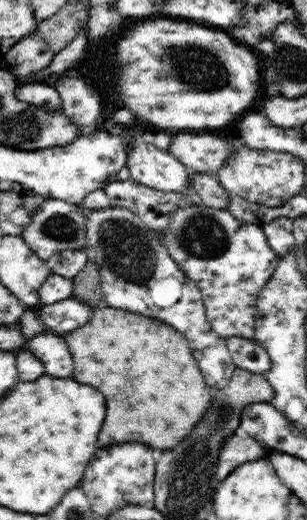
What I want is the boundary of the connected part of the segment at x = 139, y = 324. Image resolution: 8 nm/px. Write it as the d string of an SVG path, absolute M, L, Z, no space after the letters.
M99 305L95 307L94 312L92 313L91 319L88 321L88 324L86 326L81 326L80 328L76 328L76 330L70 332L70 334L66 334L64 336L64 340L66 343L68 343L68 346L70 346L70 352L72 352L72 358L74 361L74 378L76 380L80 380L82 384L92 384L94 388L98 388L104 396L106 396L106 404L108 404L108 418L104 420L104 426L102 426L102 432L100 432L100 442L104 442L104 444L118 444L118 442L128 442L128 440L140 440L140 442L144 442L144 444L148 444L148 446L152 446L152 448L158 448L158 450L168 450L168 448L174 448L174 446L178 446L180 444L180 440L184 440L184 436L194 428L194 424L198 425L198 420L201 420L200 416L202 416L202 412L206 412L207 408L210 406L210 398L212 398L212 395L210 392L214 389L211 386L208 386L206 382L204 382L204 376L202 376L202 372L200 372L200 368L198 368L198 362L194 360L194 356L192 356L192 352L190 352L190 348L188 348L188 339L186 337L182 336L180 334L180 331L174 330L170 324L164 322L160 322L160 320L153 319L152 317L144 316L140 313L134 313L130 311L124 311L124 309L116 309L114 307L106 306L106 308L100 308L100 306L105 305Z

